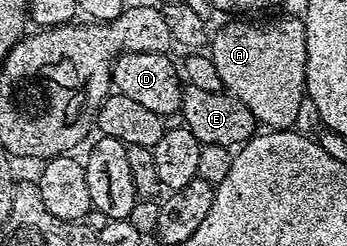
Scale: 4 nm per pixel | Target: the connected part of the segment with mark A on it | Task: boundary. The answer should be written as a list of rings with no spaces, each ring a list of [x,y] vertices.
[[[280,16],[262,22],[230,22],[211,37],[208,54],[224,88],[250,106],[257,123],[270,130],[291,129],[305,96],[306,32],[303,19]]]

